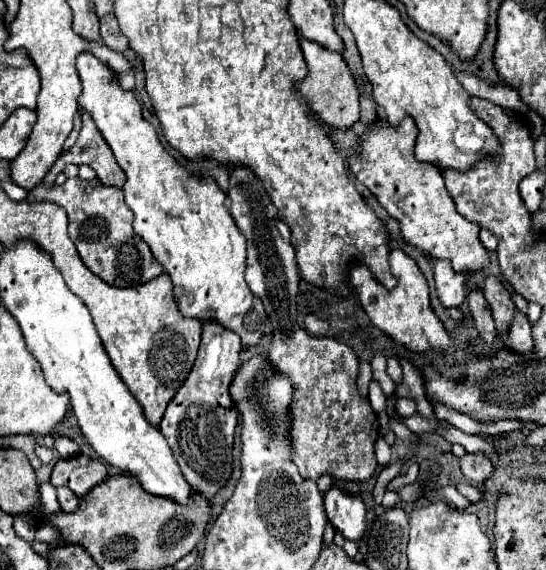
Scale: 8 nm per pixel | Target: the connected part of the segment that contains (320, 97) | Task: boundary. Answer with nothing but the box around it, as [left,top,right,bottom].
[298,38,360,130]

